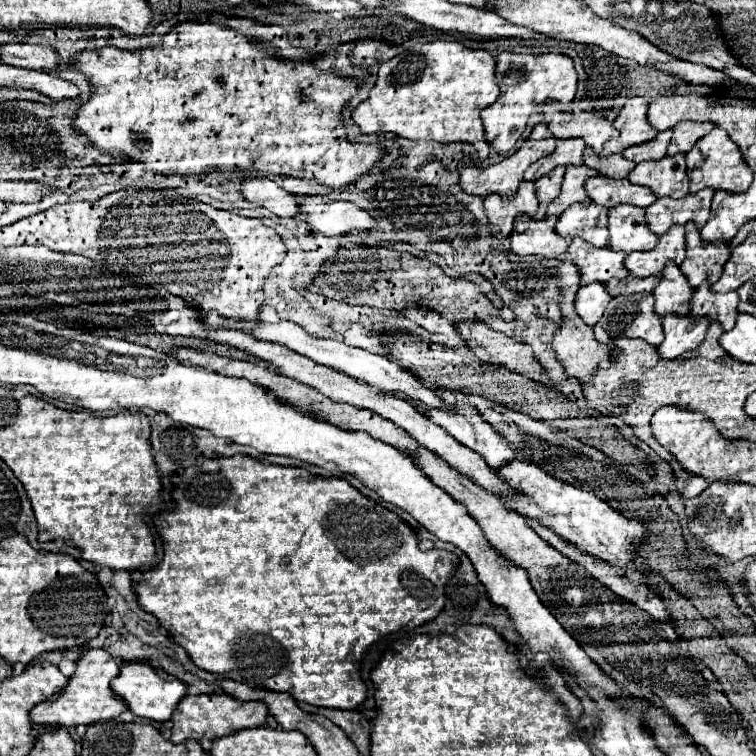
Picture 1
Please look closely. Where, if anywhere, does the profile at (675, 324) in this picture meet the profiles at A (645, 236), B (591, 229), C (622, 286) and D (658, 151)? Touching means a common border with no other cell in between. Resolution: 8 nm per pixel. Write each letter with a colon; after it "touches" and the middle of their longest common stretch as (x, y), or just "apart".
A: apart
B: apart
C: apart
D: apart

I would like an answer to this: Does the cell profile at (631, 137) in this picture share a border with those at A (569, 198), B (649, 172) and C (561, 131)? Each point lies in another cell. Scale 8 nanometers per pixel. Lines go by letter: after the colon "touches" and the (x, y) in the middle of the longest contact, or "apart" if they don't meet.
A: apart
B: apart
C: touches (610, 138)

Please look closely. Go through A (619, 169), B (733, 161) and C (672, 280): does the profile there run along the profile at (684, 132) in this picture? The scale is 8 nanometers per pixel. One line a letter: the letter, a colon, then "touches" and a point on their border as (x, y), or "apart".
A: apart
B: touches (699, 139)
C: apart

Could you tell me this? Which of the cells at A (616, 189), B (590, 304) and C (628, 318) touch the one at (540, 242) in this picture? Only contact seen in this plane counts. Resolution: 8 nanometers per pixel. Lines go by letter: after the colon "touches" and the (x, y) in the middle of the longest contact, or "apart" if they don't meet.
A: apart
B: apart
C: apart

